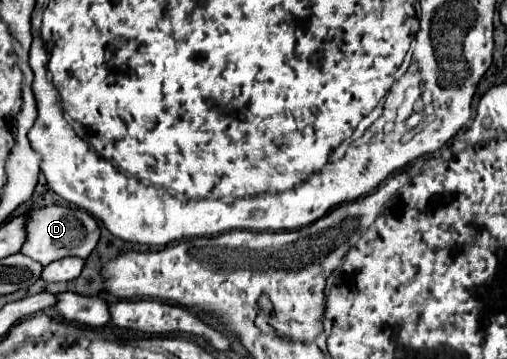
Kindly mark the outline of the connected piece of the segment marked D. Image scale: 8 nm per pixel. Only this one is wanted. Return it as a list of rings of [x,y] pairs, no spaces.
[[[48,205],[48,207],[36,207],[28,211],[26,215],[26,241],[22,245],[20,253],[26,253],[26,257],[32,257],[34,261],[48,265],[56,259],[64,257],[82,257],[86,259],[92,249],[96,247],[100,237],[100,229],[96,219],[78,207],[64,207],[64,205]]]

